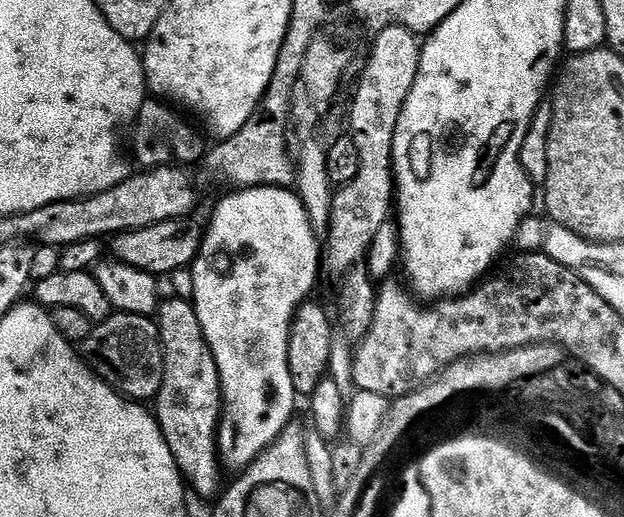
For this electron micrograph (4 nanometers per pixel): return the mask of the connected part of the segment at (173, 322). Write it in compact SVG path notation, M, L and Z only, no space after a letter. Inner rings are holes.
M165 299L158 309L160 341L164 344L164 381L160 393L154 397L154 405L156 404L154 415L160 421L160 431L163 432L164 440L174 454L180 475L185 481L190 482L191 487L192 484L196 487L194 489L200 496L212 498L210 496L215 497L222 488L222 485L220 486L222 465L220 453L217 451L217 432L220 430L222 413L220 376L216 360L212 356L212 349L204 340L204 330L196 317L195 307L185 300Z

